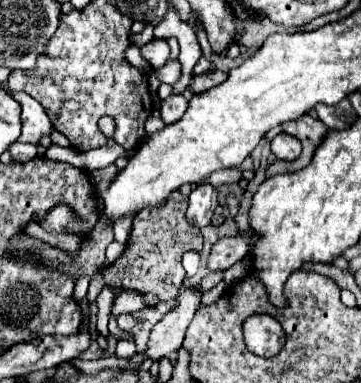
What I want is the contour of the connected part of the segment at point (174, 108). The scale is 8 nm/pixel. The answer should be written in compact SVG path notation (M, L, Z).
M170 95L166 101L162 101L162 107L160 107L162 121L166 125L172 125L174 121L178 121L184 115L186 107L188 107L188 101L182 95Z

